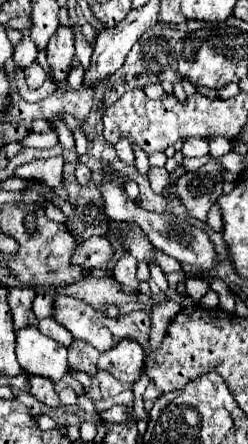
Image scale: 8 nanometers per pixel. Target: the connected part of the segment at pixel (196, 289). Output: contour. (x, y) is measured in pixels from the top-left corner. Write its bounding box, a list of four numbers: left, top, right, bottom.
[184,275,210,299]

